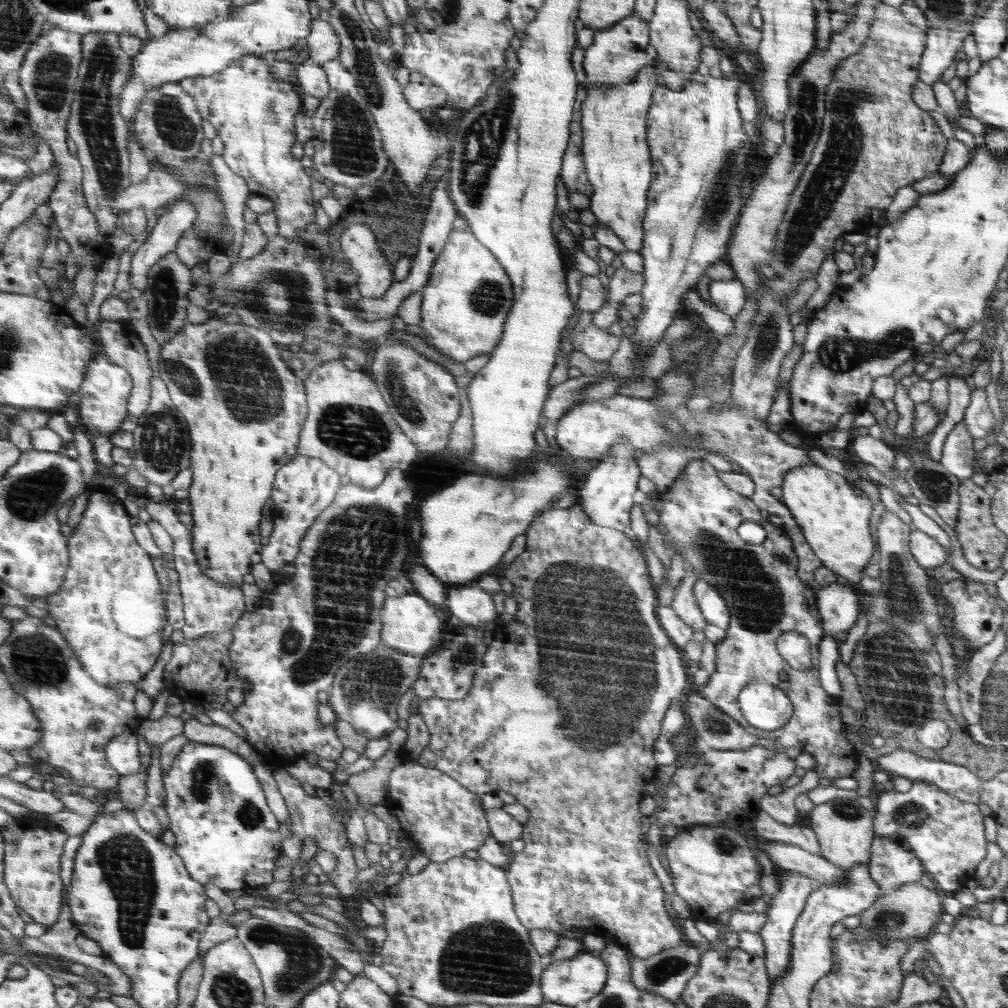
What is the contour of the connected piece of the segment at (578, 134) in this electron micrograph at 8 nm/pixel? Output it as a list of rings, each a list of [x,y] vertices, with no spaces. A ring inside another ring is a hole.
[[[581,117],[572,122],[571,142],[564,155],[563,174],[561,175],[568,192],[580,192],[591,198],[592,184],[586,176],[586,161],[583,157],[584,128]]]

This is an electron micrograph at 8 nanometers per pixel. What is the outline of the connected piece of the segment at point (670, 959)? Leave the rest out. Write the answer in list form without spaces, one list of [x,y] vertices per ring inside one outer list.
[[[685,942],[680,948],[670,948],[668,951],[660,952],[660,955],[644,959],[628,954],[629,962],[632,968],[632,983],[642,992],[654,993],[667,1000],[676,1002],[676,998],[681,998],[680,994],[700,969],[703,963],[704,948],[697,948],[696,944]]]

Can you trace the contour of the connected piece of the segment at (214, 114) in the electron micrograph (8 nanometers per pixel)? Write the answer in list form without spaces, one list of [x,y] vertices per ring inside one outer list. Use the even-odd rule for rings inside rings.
[[[249,54],[236,60],[230,68],[214,76],[197,76],[184,79],[180,82],[185,89],[198,101],[200,113],[204,119],[210,121],[219,132],[225,144],[223,157],[229,167],[248,181],[250,193],[258,193],[274,202],[274,213],[278,225],[278,235],[300,242],[299,230],[306,230],[307,224],[314,222],[314,206],[310,202],[310,178],[304,172],[300,160],[292,156],[292,146],[296,140],[294,132],[294,116],[302,113],[301,88],[296,88],[288,79],[274,78],[270,74],[270,66],[258,58],[258,55]]]

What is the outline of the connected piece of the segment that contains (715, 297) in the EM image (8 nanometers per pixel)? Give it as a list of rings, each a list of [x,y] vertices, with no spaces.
[[[736,278],[711,281],[709,283],[709,294],[714,305],[732,318],[735,318],[742,311],[746,302],[742,283]]]

